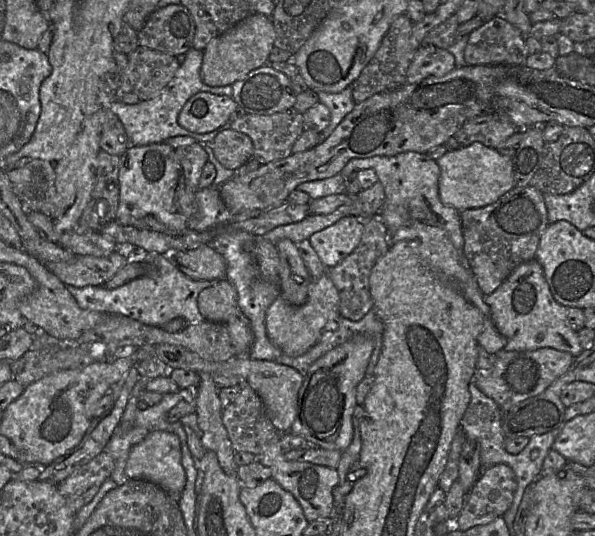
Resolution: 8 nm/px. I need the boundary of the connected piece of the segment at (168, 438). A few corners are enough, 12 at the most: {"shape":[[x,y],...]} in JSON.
{"shape":[[148,433],[131,448],[129,479],[178,502],[186,483],[178,436]]}

